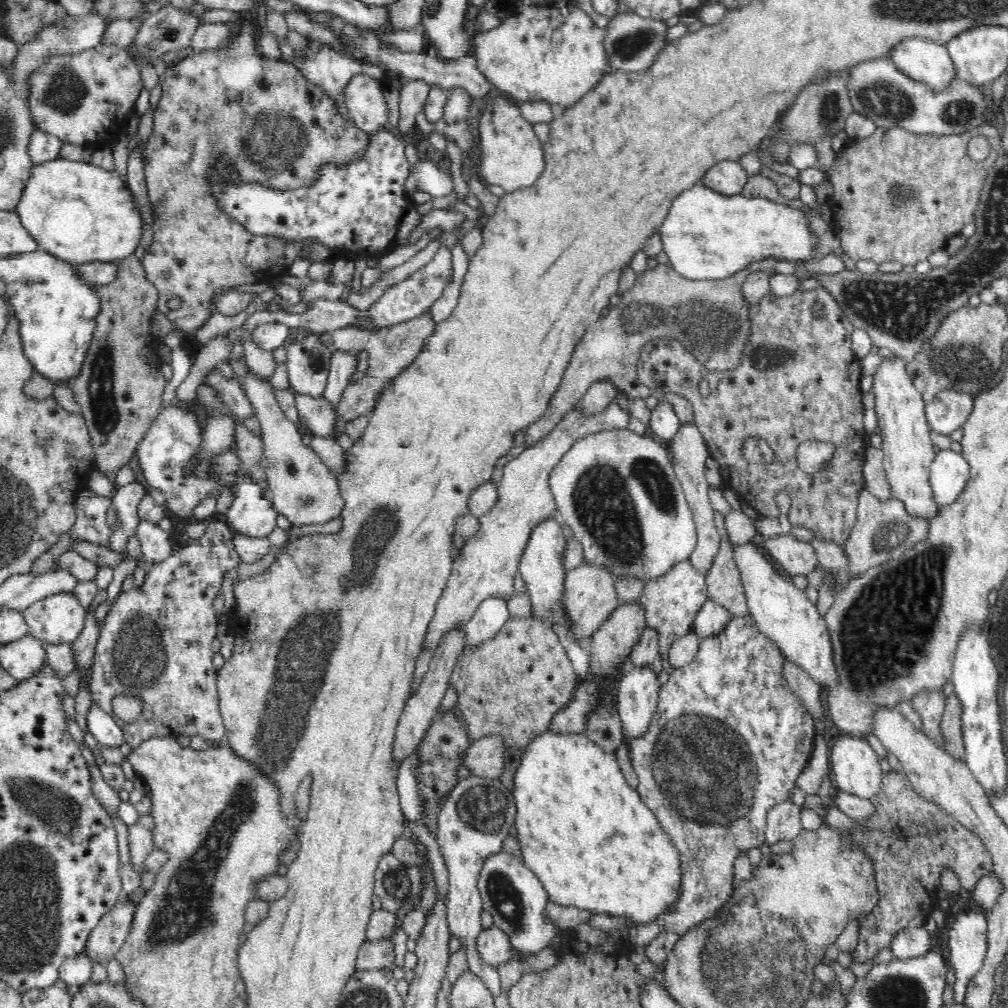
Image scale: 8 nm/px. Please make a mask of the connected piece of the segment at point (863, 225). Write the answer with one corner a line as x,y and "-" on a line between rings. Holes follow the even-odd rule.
984,124
973,126
963,133
950,133
945,135
918,134
895,126
889,129
877,128
869,137
864,137
863,139
850,138
849,144
837,152
837,158
832,168
827,171
827,177
831,184
831,195
826,203
831,210
831,224
834,232
841,240
841,246
843,247
844,253
848,254
848,256
852,257
855,261
873,260
877,265
884,264
884,262
900,262
904,267
908,265
916,266
918,262
926,262
928,256
930,256
930,252
940,250
940,248
945,249
948,240
950,240
954,234
960,234
964,226
966,226
968,222
974,220
974,214
976,214
978,208
981,190
985,184
985,180
980,180
980,178
982,178
982,176
987,176
987,172
984,172
984,170
987,170
1000,154
1002,154
1000,129
992,128
-
974,136
984,136
984,138
990,142
990,152
988,156
986,156
984,160
980,160
980,162
970,159
966,153
966,142
974,138
-
894,182
900,182
900,184
904,184
904,186
912,186
916,192
920,192
918,204
912,204
912,206
908,208
906,214
896,214
894,208
892,208
892,200
890,200
890,196
888,196
888,188
890,188

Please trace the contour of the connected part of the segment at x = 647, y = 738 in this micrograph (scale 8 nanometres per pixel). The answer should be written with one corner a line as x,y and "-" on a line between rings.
748,614
743,617
735,617
722,632
704,638
693,661
685,666
675,668
669,674
666,684
660,687
657,709
649,730
642,736
642,739
634,742
629,756
639,778
635,789
640,793
644,803
656,815
666,832
672,835
672,840
674,840
678,851
680,851
683,878
682,896
676,910
674,910
674,914
658,920
658,925
648,925
640,929
628,928
630,944
646,947
650,944
650,940
654,936
658,936
658,933
663,930
672,930
680,936
686,936
693,929
701,928
708,923
708,920
720,919
724,908
728,906
730,900
734,899
740,882
738,874
736,874
735,858
740,858
740,854
748,856
750,850
758,850
760,846
764,846
768,811
775,804
780,804
783,800
790,798
790,794
794,790
796,776
802,770
812,750
813,736
815,735
815,724
804,714
804,711
799,706
799,701
792,694
786,680
786,662
787,660
783,654
778,648
769,643
769,640
757,627
756,621

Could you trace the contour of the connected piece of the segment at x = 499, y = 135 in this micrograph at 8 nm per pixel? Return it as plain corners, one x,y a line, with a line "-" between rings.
500,95
487,100
478,130
481,145
479,177
485,183
500,185
508,193
530,186
540,176
545,165
542,145
532,130
532,124
520,117
518,104

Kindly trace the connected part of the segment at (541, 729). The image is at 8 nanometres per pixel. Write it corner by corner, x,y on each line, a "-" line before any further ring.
534,616
510,618
500,634
484,644
478,652
462,653
450,678
456,686
457,700
471,727
470,733
474,740
490,733
500,733
506,737
506,746
510,747
528,747
547,732
550,717
572,700
577,680
558,634
554,633
549,622

